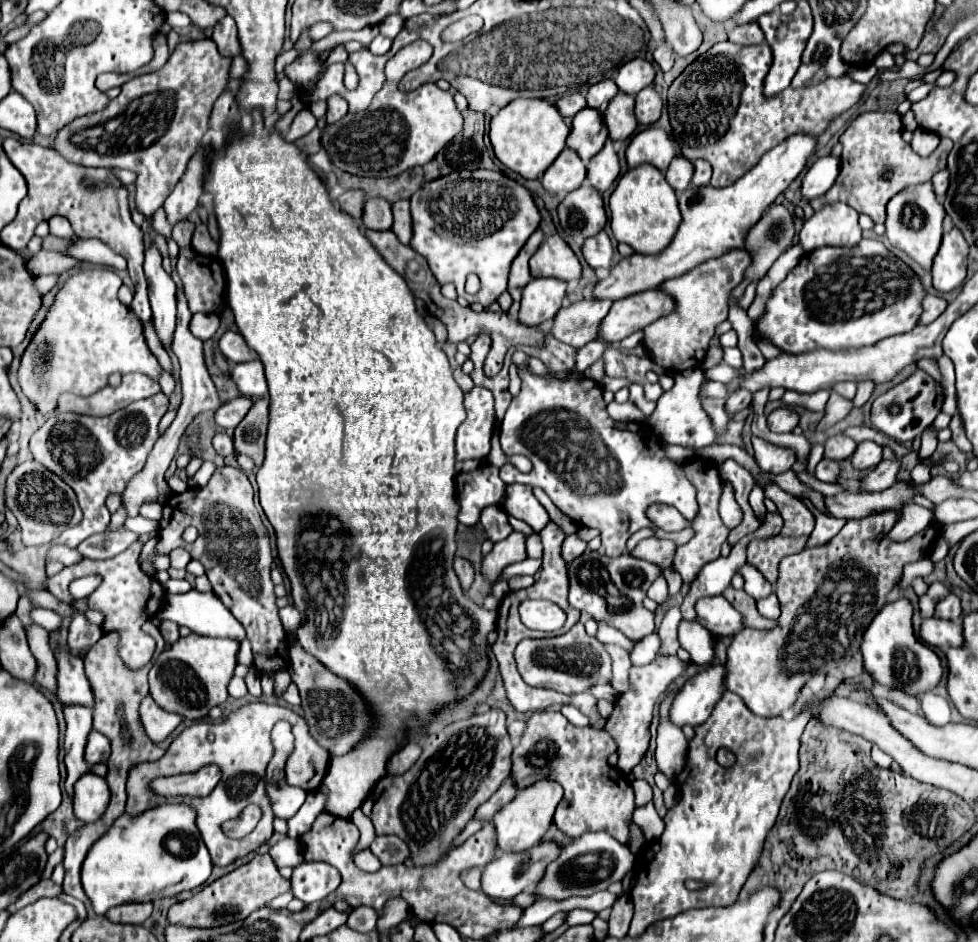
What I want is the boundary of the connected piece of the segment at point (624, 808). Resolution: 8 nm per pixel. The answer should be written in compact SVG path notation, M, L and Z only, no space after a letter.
M557 710L535 712L519 746L513 750L513 780L517 788L527 788L539 778L551 778L565 788L565 796L555 810L557 828L569 838L579 838L585 832L605 830L617 842L627 844L629 828L627 822L635 810L633 788L619 768L609 766L607 758L617 750L613 738L605 730L591 726L577 728Z

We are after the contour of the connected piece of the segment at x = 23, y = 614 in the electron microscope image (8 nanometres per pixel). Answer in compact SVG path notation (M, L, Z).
M21 598L19 600L19 606L17 606L17 616L19 616L19 620L23 622L23 626L29 626L29 624L33 624L31 622L31 618L29 618L29 612L33 610L33 606L31 606L31 602L27 600L27 598Z

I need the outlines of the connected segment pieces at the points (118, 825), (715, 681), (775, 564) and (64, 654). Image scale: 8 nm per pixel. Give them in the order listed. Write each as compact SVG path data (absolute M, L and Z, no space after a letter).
M159 804L145 810L145 814L123 814L93 844L81 868L81 882L97 914L127 902L153 902L155 898L177 896L205 884L213 864L197 832L195 812L185 812L185 808L191 806Z
M713 664L691 676L671 706L671 722L699 726L705 722L725 692L725 666Z
M771 536L765 540L753 540L747 546L747 562L755 566L771 584L777 582L779 562L787 554L803 552L807 538L783 538L783 536Z
M65 648L55 650L57 658L57 698L61 704L93 706L93 692L83 672L83 660Z

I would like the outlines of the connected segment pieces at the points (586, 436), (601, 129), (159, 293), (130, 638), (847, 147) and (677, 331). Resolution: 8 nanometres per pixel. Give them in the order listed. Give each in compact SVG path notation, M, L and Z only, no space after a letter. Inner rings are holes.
M519 366L519 372L523 386L501 420L499 436L503 452L507 456L527 456L533 462L533 470L521 474L515 466L505 464L501 468L501 480L505 484L521 482L543 488L551 502L573 522L601 532L601 546L607 556L621 556L629 536L641 528L651 528L657 538L669 538L675 544L685 544L693 538L695 530L691 526L667 534L645 516L651 502L673 504L689 522L697 516L695 486L685 478L681 464L665 456L665 446L647 422L621 424L611 420L601 396L603 390L593 380L579 378L569 382L547 382L541 376L527 372L525 366ZM599 460L605 460L605 486L607 480L613 480L615 486L605 490L605 494L587 494L589 484L585 488L585 478L589 480L589 474L595 474ZM609 470L615 472L613 478Z
M585 108L573 116L567 146L573 148L585 164L603 148L605 140L607 140L607 126L603 122L601 112Z
M149 246L145 250L145 276L149 284L149 302L153 310L153 322L155 330L163 342L163 346L171 346L173 332L175 332L175 282L171 276L163 270L161 254L157 246Z
M137 538L125 552L113 556L113 558L107 558L107 560L89 560L85 558L81 564L75 564L75 566L67 566L63 568L59 574L55 576L49 576L43 586L55 594L59 600L67 602L67 604L73 604L77 602L71 594L69 594L69 584L81 576L91 576L91 574L97 574L101 576L101 584L95 588L95 592L91 592L87 596L87 606L91 610L99 610L103 614L103 626L105 626L105 632L117 632L119 634L119 644L117 644L117 652L121 656L121 660L131 668L143 668L151 656L153 656L153 650L155 650L155 642L151 636L147 636L143 630L141 630L141 624L145 620L151 620L157 610L161 610L161 602L165 600L165 588L151 576L147 576L141 568L139 568L139 554L141 554L141 548L143 548L143 542L141 538Z
M865 112L859 114L849 128L841 134L839 142L843 144L841 154L841 172L837 182L831 186L829 194L813 198L809 204L813 210L821 210L831 202L845 202L855 208L859 214L867 214L875 224L885 222L887 202L907 186L921 184L931 180L939 170L947 168L947 156L953 146L949 138L941 138L941 144L929 156L919 156L913 148L901 138L903 124L897 112Z
M731 250L721 258L707 260L689 270L687 274L671 278L669 282L661 284L661 290L675 298L677 310L643 328L645 332L643 344L655 364L671 372L681 372L703 362L707 346L715 334L715 326L727 320L729 290L741 284L741 278L745 278L745 266L749 266L749 254L745 254L745 250Z

